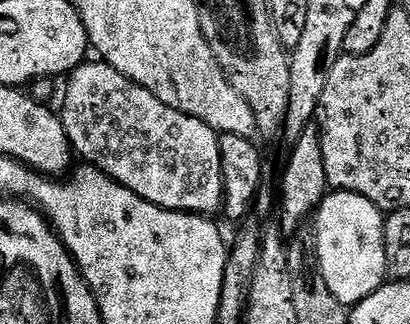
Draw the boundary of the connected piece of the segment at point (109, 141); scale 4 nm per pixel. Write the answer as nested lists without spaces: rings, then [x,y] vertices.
[[[95,63],[79,64],[68,73],[64,105],[58,108],[73,153],[154,206],[175,212],[219,213],[224,183],[217,132],[206,122],[166,106],[150,90],[118,74],[114,66]]]

